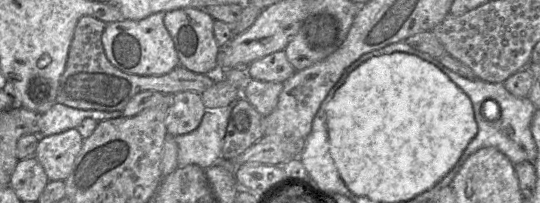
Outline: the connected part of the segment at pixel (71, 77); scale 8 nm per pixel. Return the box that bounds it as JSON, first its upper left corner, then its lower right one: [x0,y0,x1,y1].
[57,16,224,111]

